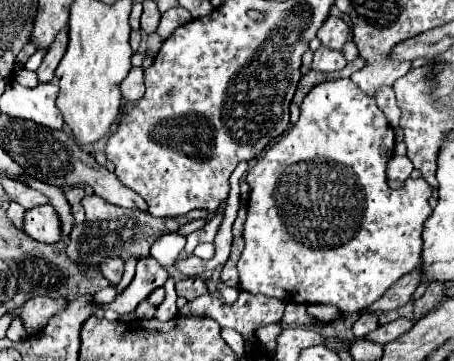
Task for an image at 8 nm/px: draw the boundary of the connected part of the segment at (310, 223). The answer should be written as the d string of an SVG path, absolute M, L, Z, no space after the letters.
M337 79L337 81L325 81L313 87L307 97L301 103L301 117L299 121L285 133L277 143L273 143L261 159L249 169L247 173L247 183L251 187L249 193L249 203L247 203L247 219L245 219L245 229L243 229L243 239L245 239L245 249L241 253L241 259L237 263L239 271L239 285L243 291L253 293L253 295L267 295L267 297L277 297L285 303L329 303L341 309L343 313L359 313L377 299L385 295L385 291L397 283L405 273L413 271L421 263L421 247L423 247L423 223L431 215L431 185L425 179L407 179L401 189L391 189L387 185L387 163L393 157L393 147L395 147L395 131L387 123L385 115L379 111L377 103L373 97L365 95L351 79Z

